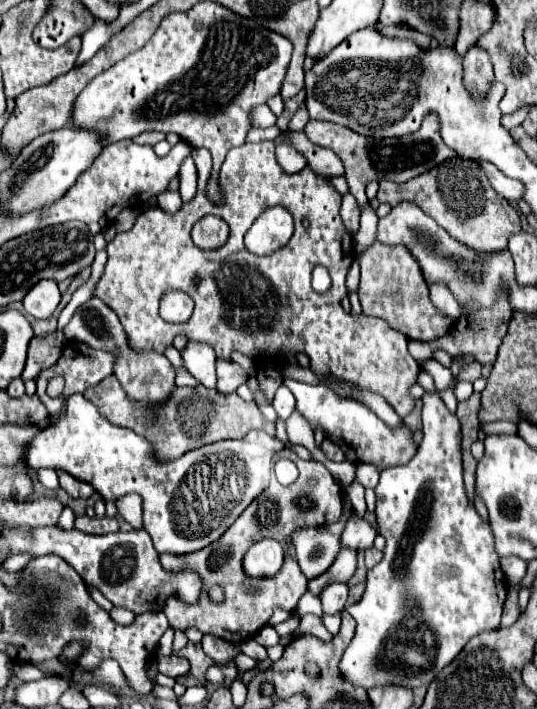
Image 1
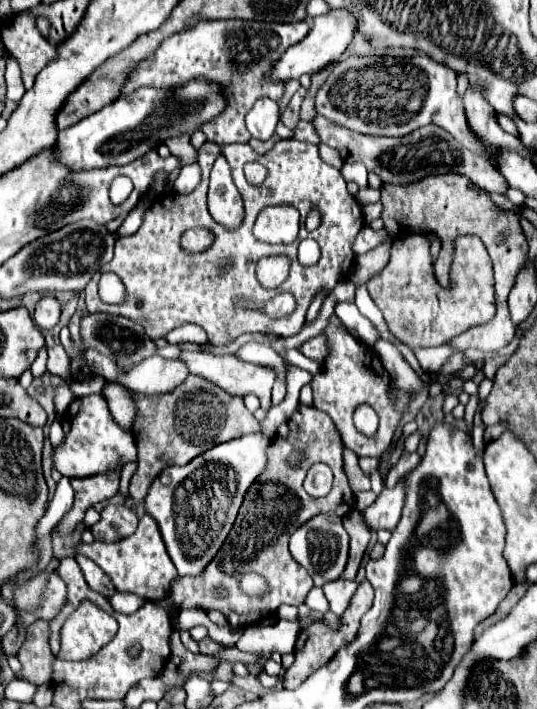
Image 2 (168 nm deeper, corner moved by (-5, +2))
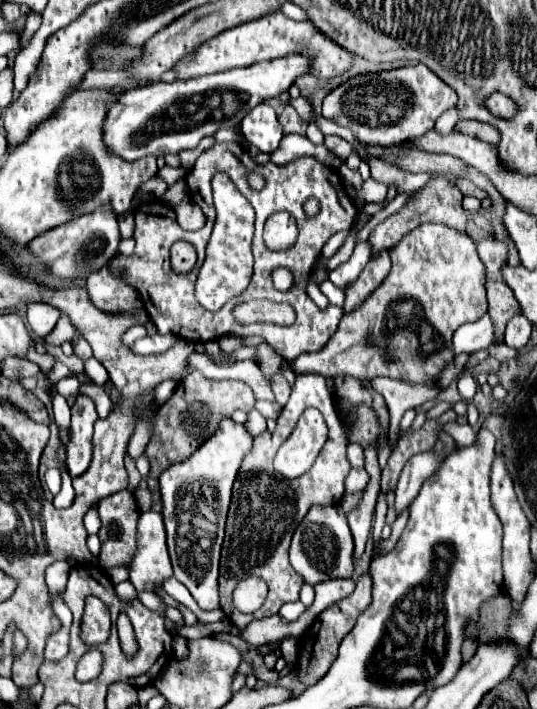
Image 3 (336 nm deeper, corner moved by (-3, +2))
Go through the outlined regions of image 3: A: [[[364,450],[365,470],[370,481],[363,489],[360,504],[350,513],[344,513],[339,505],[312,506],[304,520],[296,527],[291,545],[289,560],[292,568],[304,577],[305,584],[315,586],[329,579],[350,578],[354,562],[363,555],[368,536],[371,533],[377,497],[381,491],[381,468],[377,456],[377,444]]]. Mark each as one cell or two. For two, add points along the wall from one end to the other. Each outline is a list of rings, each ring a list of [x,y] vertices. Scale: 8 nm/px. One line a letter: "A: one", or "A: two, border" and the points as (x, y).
A: two, border (347, 514), (347, 524), (353, 541), (352, 554), (355, 559)

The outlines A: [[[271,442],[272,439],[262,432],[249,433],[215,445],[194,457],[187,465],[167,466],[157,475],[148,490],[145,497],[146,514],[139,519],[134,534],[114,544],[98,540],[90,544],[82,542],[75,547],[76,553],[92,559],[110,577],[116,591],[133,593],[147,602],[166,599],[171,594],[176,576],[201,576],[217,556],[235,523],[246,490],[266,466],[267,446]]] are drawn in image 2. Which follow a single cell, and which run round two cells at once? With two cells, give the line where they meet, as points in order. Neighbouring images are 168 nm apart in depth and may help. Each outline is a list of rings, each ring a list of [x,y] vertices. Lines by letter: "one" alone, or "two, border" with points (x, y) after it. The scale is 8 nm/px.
A: two, border (146, 514), (149, 514), (157, 523), (161, 539), (167, 555), (174, 565), (176, 575)

